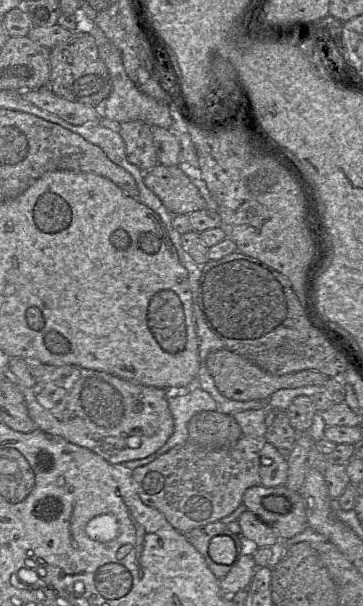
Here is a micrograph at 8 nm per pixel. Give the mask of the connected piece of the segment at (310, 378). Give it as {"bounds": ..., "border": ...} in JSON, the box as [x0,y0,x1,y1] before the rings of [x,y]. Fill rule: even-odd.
{"bounds":[206,348,330,401],"border":[[[226,348],[210,352],[206,358],[206,365],[220,393],[226,398],[236,401],[269,400],[270,396],[280,389],[309,385],[324,386],[330,378],[317,370],[302,370],[285,375],[273,375]]]}

